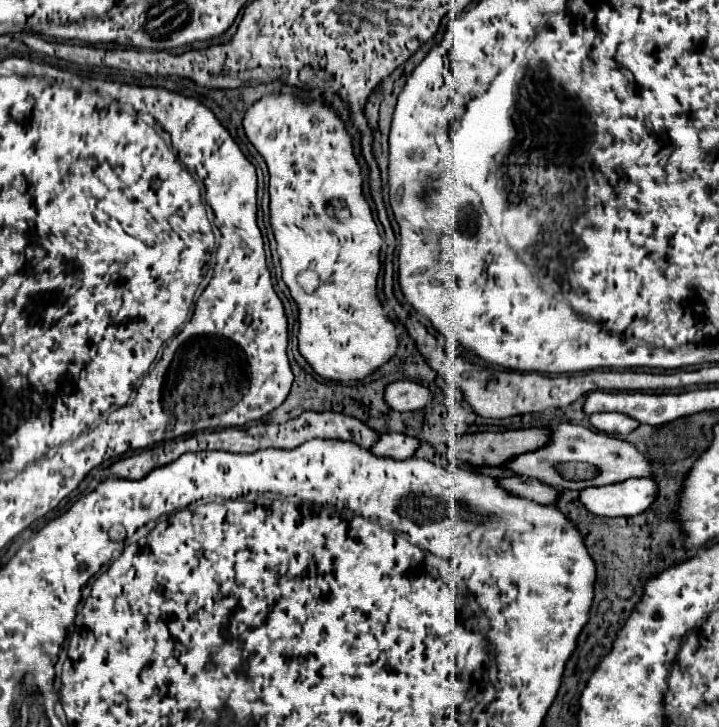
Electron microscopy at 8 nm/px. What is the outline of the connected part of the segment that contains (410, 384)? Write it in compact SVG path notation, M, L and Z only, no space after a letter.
M394 381L384 387L384 401L394 411L416 411L430 403L430 391L414 381Z

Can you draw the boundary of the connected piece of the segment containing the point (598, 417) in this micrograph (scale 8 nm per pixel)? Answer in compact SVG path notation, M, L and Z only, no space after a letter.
M594 413L590 415L590 425L596 427L602 433L620 433L620 435L628 435L630 431L634 431L638 427L638 423L634 419L630 419L628 415L622 413Z

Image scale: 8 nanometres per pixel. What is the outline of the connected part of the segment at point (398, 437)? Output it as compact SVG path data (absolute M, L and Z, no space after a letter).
M384 433L378 437L378 443L370 451L378 457L390 457L390 459L408 459L418 449L420 441L402 433Z

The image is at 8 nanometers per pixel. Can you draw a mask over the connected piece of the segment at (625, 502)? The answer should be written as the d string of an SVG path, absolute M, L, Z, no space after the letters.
M626 479L606 487L588 487L580 491L580 503L594 515L632 517L646 511L656 499L656 483L652 479Z

